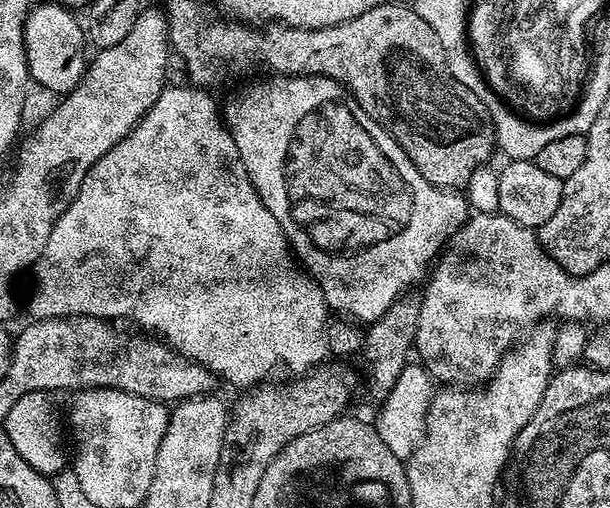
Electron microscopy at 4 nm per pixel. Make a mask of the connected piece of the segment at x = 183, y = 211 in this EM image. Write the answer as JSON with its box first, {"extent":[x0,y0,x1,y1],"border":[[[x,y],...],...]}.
{"extent":[28,84,329,391],"border":[[[170,84],[159,99],[155,99],[141,122],[118,145],[111,147],[99,163],[89,168],[79,191],[73,194],[53,224],[51,235],[47,235],[47,247],[43,247],[35,266],[37,286],[29,297],[28,316],[35,321],[60,317],[98,317],[100,321],[110,323],[120,322],[122,317],[125,321],[134,321],[145,329],[154,329],[169,344],[172,352],[211,370],[222,382],[238,385],[241,391],[268,382],[272,378],[269,376],[280,369],[286,369],[292,375],[304,375],[318,368],[329,353],[329,336],[325,330],[327,306],[323,291],[295,260],[291,242],[283,227],[279,227],[279,219],[275,219],[275,215],[271,215],[259,199],[247,175],[247,167],[243,167],[243,159],[239,159],[239,147],[235,147],[235,139],[231,139],[225,127],[222,110],[209,94],[212,92],[184,84]]]}

